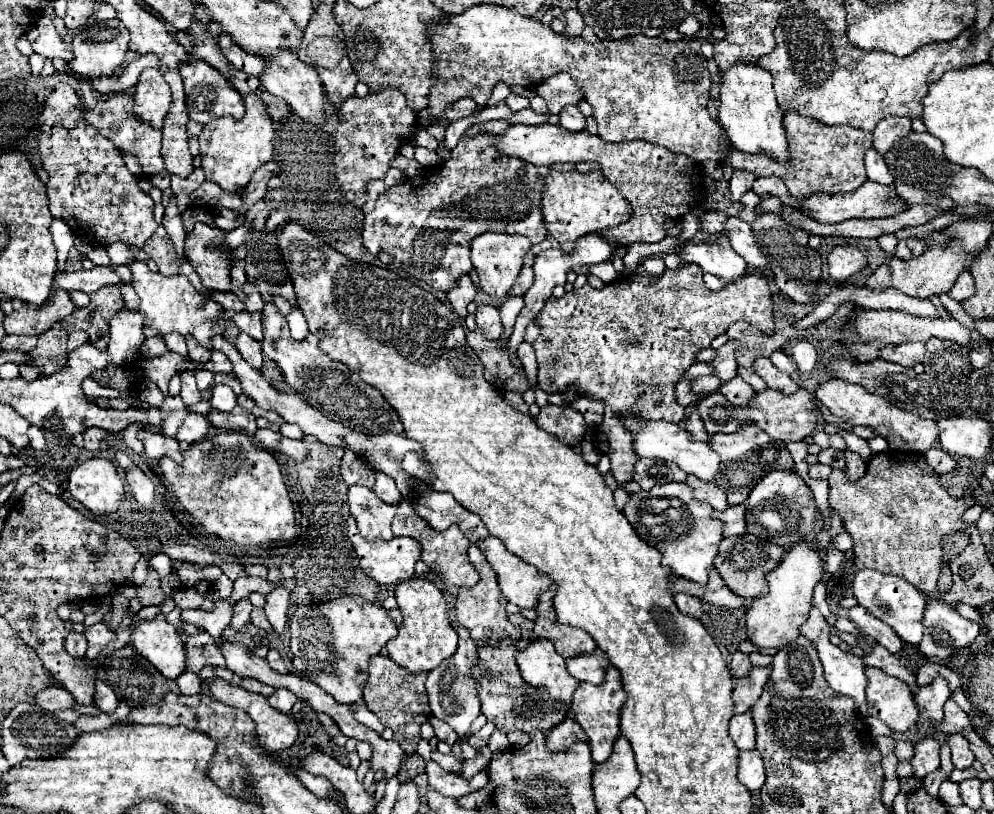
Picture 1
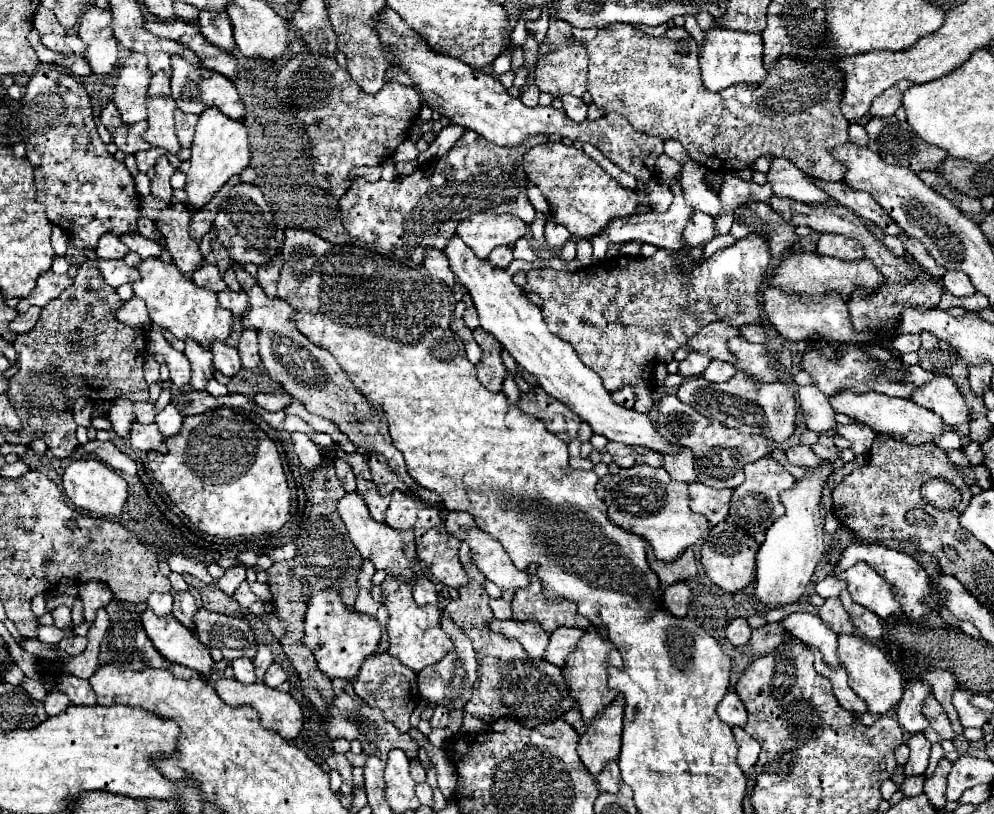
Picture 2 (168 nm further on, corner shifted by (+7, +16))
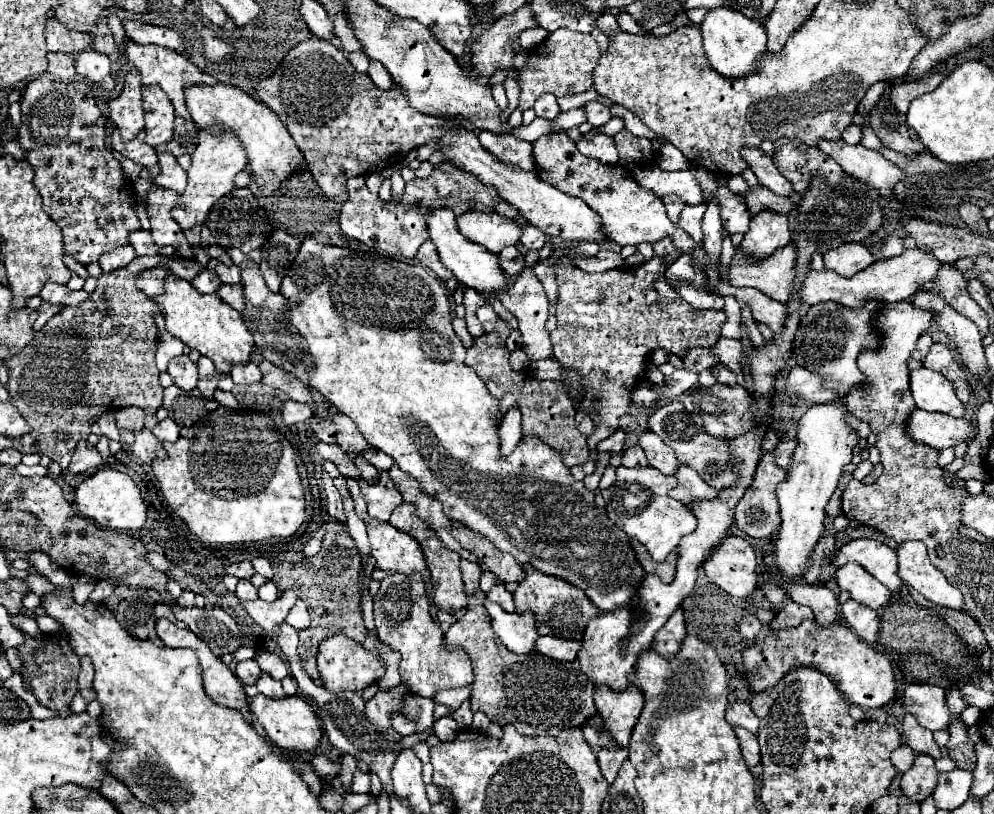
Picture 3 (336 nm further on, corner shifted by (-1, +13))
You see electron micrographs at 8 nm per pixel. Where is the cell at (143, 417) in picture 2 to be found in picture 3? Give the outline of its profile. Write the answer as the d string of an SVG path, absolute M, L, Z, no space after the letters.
M122 407L114 413L118 429L128 429L128 431L142 429L144 427L144 417L146 417L146 413L138 407Z

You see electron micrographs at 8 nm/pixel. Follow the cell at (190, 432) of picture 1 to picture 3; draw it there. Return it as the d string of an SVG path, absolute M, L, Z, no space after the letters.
M164 419L164 421L160 421L160 423L152 429L152 435L154 435L156 439L160 439L162 443L164 443L164 441L174 443L174 441L178 439L178 435L180 435L180 427L178 427L172 419Z

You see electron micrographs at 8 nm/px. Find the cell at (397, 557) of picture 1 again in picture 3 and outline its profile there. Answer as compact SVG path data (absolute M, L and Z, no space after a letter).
M348 479L348 489L350 489L350 495L354 499L356 515L366 523L366 531L368 531L368 539L370 539L370 553L378 561L378 567L384 569L384 571L396 569L398 573L406 573L406 575L410 575L412 571L426 573L428 569L426 569L426 561L424 561L424 553L420 551L420 545L410 535L406 535L404 531L398 531L390 523L382 523L382 521L368 515L366 501L364 501L364 497L360 493L360 487L358 487L358 479Z

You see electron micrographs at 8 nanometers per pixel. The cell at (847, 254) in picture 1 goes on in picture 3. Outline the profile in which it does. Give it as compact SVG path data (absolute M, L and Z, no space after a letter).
M860 243L840 245L838 249L824 253L824 267L842 277L852 277L858 271L864 271L872 263L874 259L870 251L866 249L866 245L860 245Z

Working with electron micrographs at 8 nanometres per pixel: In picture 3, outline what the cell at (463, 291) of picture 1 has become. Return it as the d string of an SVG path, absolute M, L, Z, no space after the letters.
M432 241L422 243L416 255L418 255L418 263L420 263L422 267L428 267L430 271L434 271L434 273L436 273L436 275L438 275L450 289L456 287L456 279L454 279L454 275L440 263L440 257L436 255L436 247L434 247Z

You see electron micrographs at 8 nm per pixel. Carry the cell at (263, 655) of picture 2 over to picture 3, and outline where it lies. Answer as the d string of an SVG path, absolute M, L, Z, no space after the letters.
M262 673L262 675L260 675L260 679L258 679L256 687L258 687L258 691L260 691L262 695L266 695L266 697L274 697L274 699L280 699L280 697L284 697L282 683L274 681L274 679L272 679L270 675L266 675L266 673Z

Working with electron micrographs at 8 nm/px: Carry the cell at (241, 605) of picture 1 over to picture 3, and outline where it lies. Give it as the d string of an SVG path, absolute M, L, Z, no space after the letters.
M240 561L240 563L234 563L230 567L226 567L226 573L238 577L238 579L250 579L254 575L254 567L250 561Z

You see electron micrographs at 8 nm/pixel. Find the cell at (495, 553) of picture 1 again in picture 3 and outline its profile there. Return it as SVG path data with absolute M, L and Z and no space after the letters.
M452 521L452 535L456 537L456 541L460 541L464 549L472 551L500 581L510 583L524 579L524 569L516 563L516 559L510 553L502 553L500 549L496 549L484 535L458 521Z

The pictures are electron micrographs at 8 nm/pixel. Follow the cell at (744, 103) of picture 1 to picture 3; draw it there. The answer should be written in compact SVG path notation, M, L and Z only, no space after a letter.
M714 7L706 13L704 21L700 23L704 49L710 65L724 77L744 77L756 69L756 61L766 51L766 31L762 23L744 17L742 13L732 11L730 7Z

